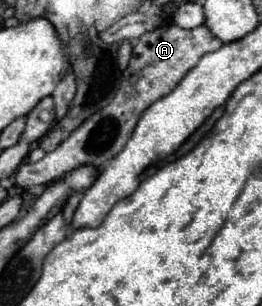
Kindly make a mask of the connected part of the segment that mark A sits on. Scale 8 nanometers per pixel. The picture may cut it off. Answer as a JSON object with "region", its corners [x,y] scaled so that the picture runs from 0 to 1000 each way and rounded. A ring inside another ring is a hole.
{"region":[[[672,78],[641,92],[603,92],[580,105],[557,105],[504,131],[504,196],[496,229],[481,222],[458,248],[458,294],[443,320],[397,346],[397,359],[374,359],[344,386],[328,386],[214,490],[183,497],[145,529],[92,529],[61,556],[61,608],[84,621],[107,621],[145,601],[191,601],[229,588],[244,569],[260,569],[282,549],[305,542],[359,542],[374,562],[389,562],[412,529],[473,484],[489,464],[504,425],[527,405],[534,373],[595,327],[634,314],[672,288],[672,275],[710,248],[725,222],[748,216],[748,203],[847,150],[840,124],[824,124],[786,85],[756,85],[733,98],[702,98]]]}

